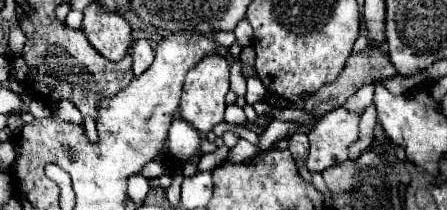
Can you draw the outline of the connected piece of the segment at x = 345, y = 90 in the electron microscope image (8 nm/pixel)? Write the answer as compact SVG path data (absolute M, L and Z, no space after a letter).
M380 48L352 54L346 60L340 76L328 86L320 88L318 94L310 96L304 104L304 110L320 120L320 116L324 116L326 112L340 108L364 84L372 84L380 78L390 76L396 76L396 68L390 64L388 56L380 52Z

